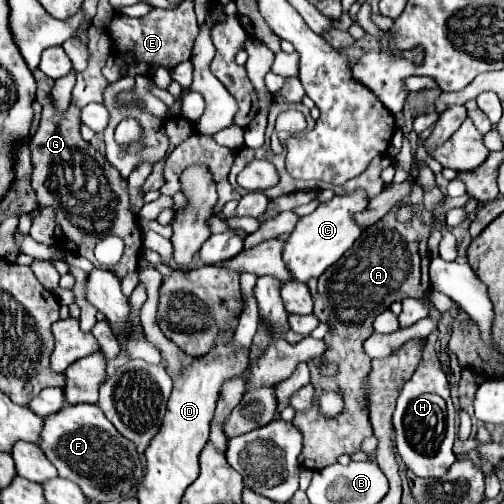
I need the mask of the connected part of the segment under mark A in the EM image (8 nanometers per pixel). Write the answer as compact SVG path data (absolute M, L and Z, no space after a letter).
M413 184L411 186L413 192L409 198L405 198L405 206L417 206L417 214L413 216L411 222L397 222L397 214L395 210L391 210L385 218L381 218L379 222L375 222L373 226L369 226L365 230L365 234L361 234L361 238L345 252L345 258L341 258L341 262L337 262L335 266L329 266L329 270L325 270L325 274L319 276L319 286L317 286L317 298L315 298L315 318L319 322L327 322L329 324L329 332L325 334L323 342L327 344L325 350L325 360L337 362L339 366L339 374L333 378L325 378L319 374L319 370L315 370L313 364L309 364L311 368L311 384L315 386L315 396L319 398L323 392L337 392L343 396L343 412L337 414L335 418L327 418L319 412L319 406L315 404L311 410L307 412L297 412L293 418L293 426L303 434L303 466L309 470L321 470L329 464L335 464L337 458L341 454L353 454L361 450L361 442L373 434L371 430L371 422L367 418L367 410L365 410L365 394L363 394L363 384L367 380L369 374L369 364L371 360L365 358L363 350L361 350L361 342L365 338L369 338L373 334L373 320L377 314L381 314L383 310L387 310L393 302L397 300L405 300L405 298L417 298L427 302L429 306L431 302L431 284L429 284L429 276L427 276L427 266L429 266L429 254L427 254L427 238L433 230L433 214L427 212L423 208L423 190Z

